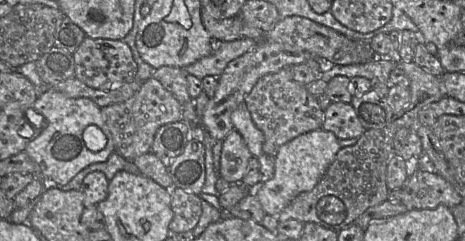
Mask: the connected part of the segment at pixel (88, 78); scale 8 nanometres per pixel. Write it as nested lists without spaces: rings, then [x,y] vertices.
[[[86,36],[72,55],[75,61],[75,77],[90,87],[111,90],[136,80],[138,65],[124,40]]]

